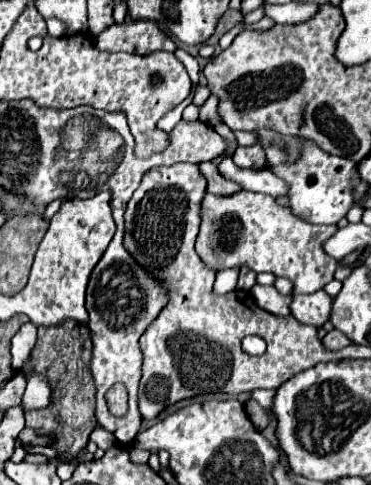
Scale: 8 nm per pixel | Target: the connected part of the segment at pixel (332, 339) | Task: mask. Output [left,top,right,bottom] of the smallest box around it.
[323,330,353,350]

